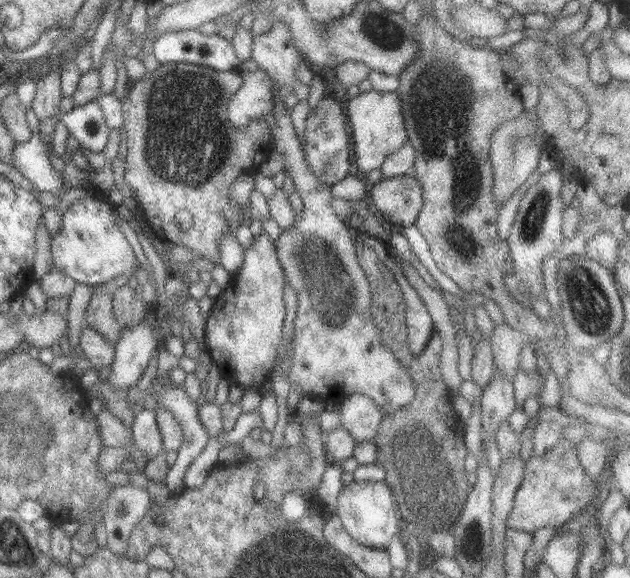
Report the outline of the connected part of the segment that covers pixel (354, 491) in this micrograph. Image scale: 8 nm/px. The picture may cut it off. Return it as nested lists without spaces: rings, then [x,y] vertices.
[[[351,482],[342,487],[337,495],[332,513],[341,522],[342,528],[353,541],[365,547],[384,549],[390,539],[399,534],[399,514],[390,488],[384,482]]]

